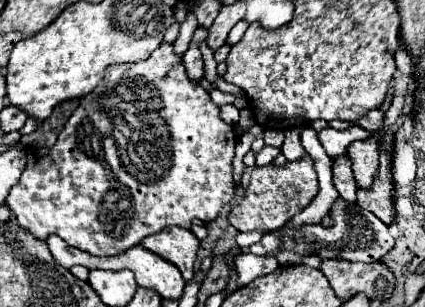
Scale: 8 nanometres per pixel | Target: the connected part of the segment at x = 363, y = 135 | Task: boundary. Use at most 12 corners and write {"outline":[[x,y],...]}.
{"outline":[[357,125],[343,131],[327,127],[319,141],[331,159],[345,155],[353,141],[365,141],[371,133]]}

